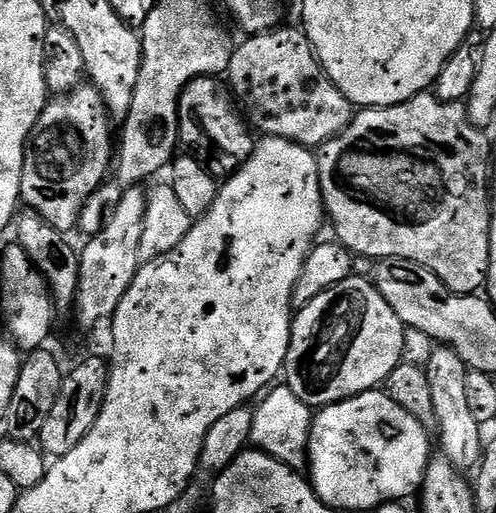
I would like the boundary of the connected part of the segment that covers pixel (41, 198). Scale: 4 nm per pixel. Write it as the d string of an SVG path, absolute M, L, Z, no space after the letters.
M83 83L77 89L73 89L67 94L57 95L46 104L45 110L39 115L39 119L33 128L33 134L29 137L29 143L25 147L25 162L23 163L23 179L21 180L21 200L32 212L38 213L43 219L47 219L47 223L51 223L51 227L58 229L60 233L68 234L69 229L76 230L81 224L81 212L87 203L87 199L95 192L99 186L105 184L107 174L110 172L111 162L115 157L115 125L109 116L108 109L105 108L105 101L101 97L101 92L92 83Z

